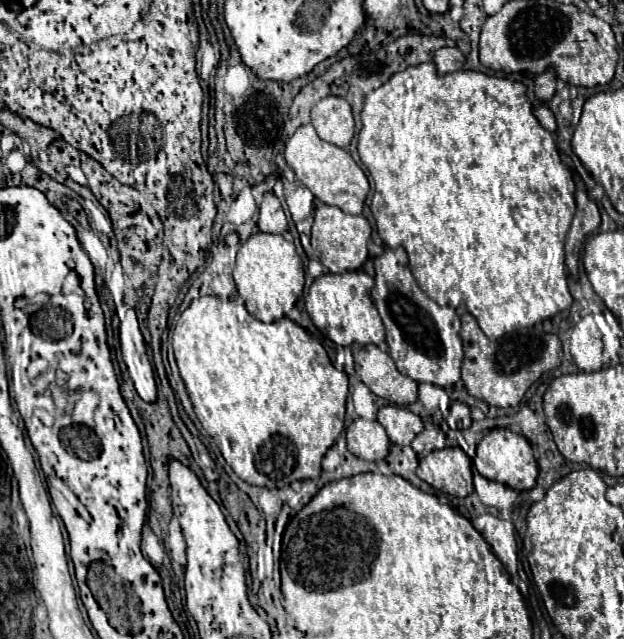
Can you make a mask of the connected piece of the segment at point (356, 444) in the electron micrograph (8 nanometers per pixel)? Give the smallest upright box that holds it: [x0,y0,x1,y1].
[346,419,390,461]

